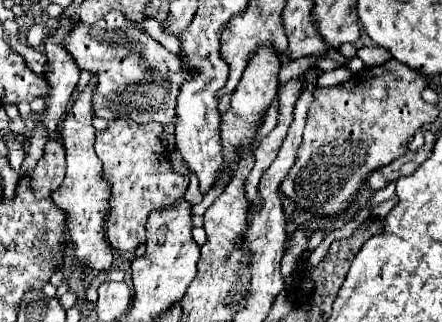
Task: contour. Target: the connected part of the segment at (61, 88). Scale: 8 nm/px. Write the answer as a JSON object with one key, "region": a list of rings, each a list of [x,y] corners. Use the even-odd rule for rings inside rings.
{"region":[[[60,16],[56,32],[44,40],[44,52],[48,58],[44,76],[48,78],[48,84],[52,86],[52,94],[48,96],[48,106],[46,106],[46,114],[44,114],[44,126],[48,130],[50,140],[56,140],[58,124],[62,122],[62,116],[66,114],[70,94],[80,78],[80,68],[64,46],[64,38],[78,24],[80,24],[78,18]]]}

